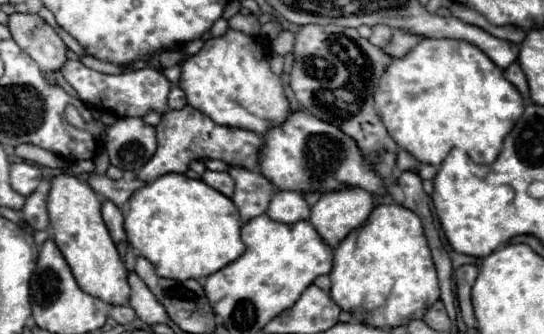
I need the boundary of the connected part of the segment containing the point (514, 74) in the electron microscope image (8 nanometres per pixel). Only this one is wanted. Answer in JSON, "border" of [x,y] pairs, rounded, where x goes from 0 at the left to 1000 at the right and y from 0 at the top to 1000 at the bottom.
{"border":[[[945,183],[938,201],[926,207],[926,231],[960,278],[960,290],[971,302],[971,249],[967,249],[967,231],[952,195],[952,183]]]}

